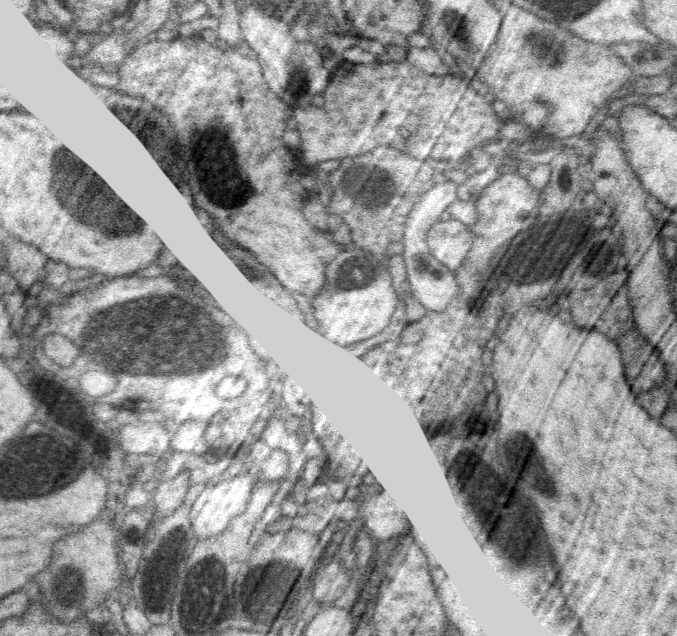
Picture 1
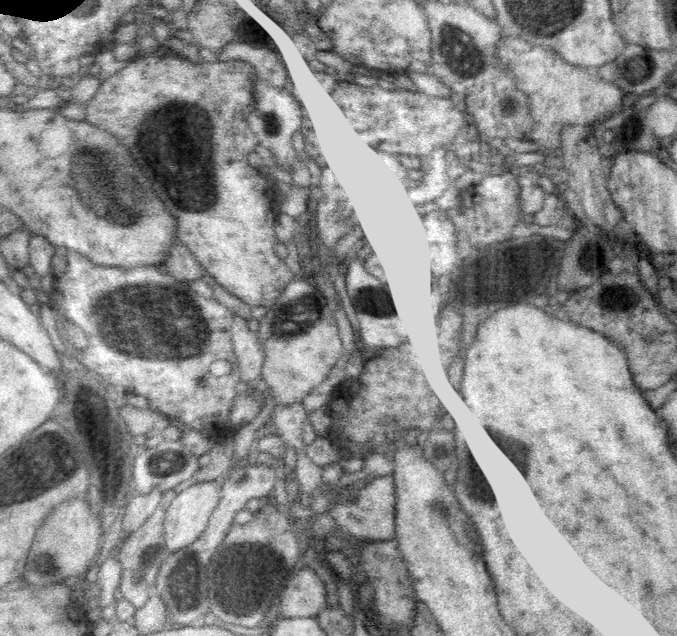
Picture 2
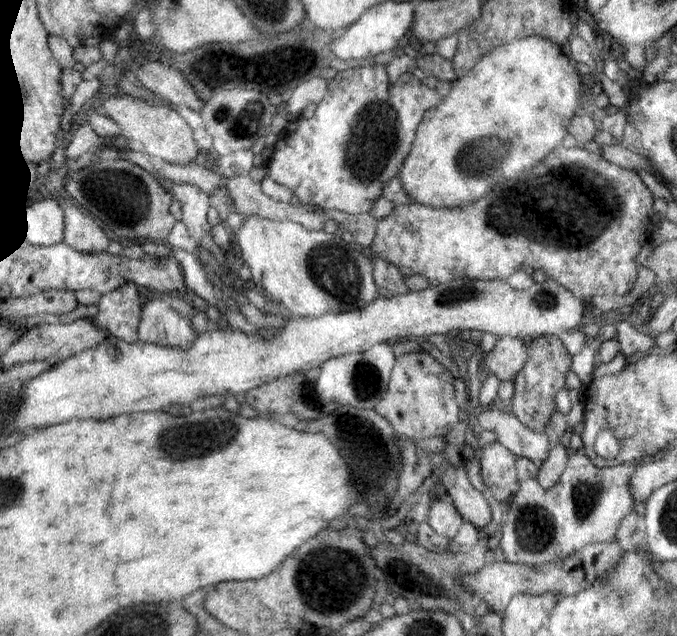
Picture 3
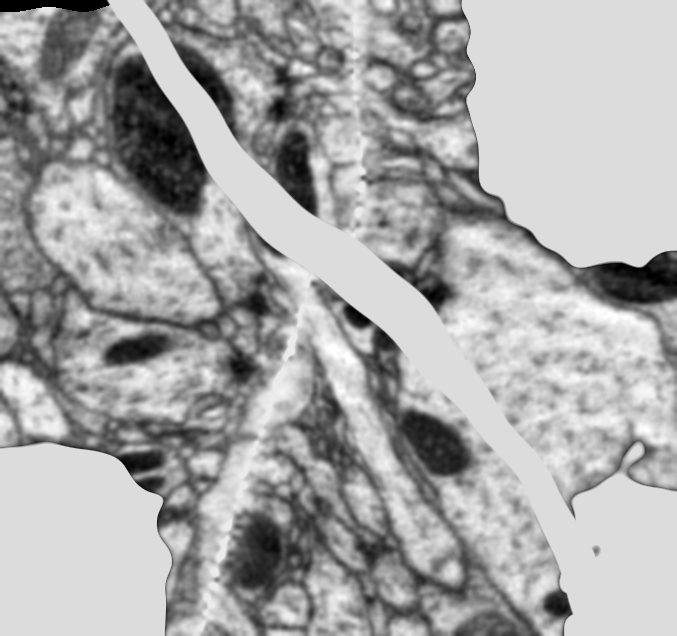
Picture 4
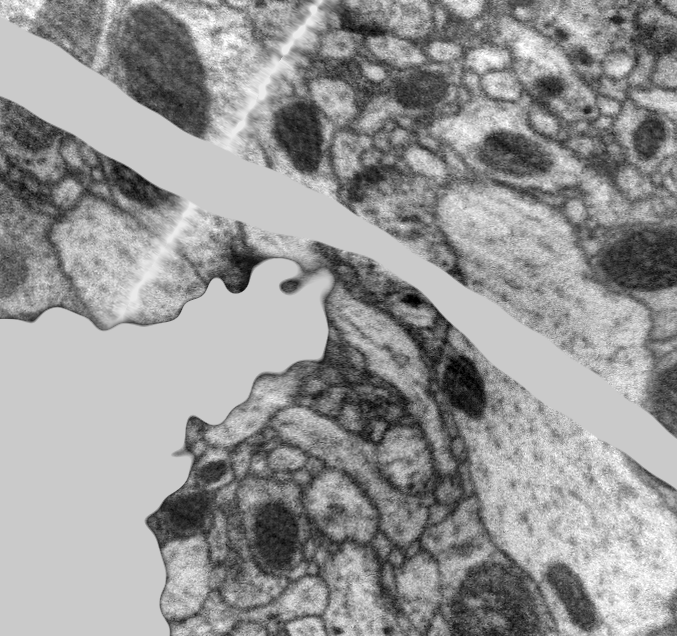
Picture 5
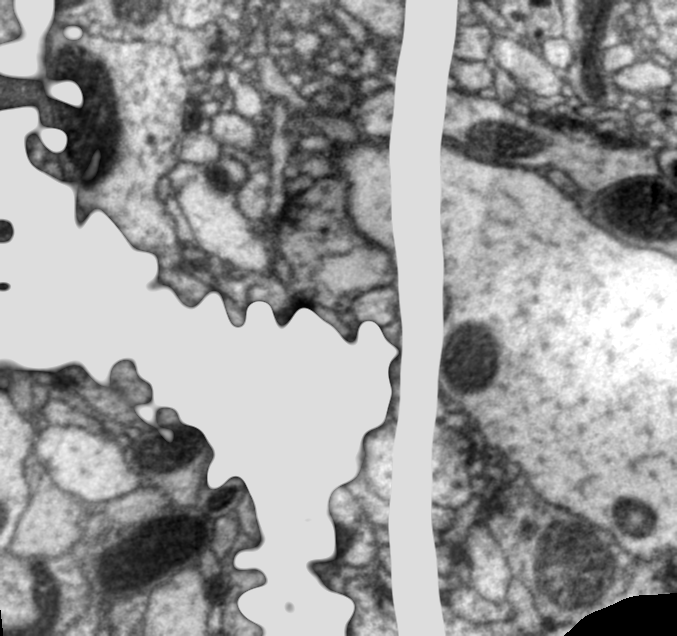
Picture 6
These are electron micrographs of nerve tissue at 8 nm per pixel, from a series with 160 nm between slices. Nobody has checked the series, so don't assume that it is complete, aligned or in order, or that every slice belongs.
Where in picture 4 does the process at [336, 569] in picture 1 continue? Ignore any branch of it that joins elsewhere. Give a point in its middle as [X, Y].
[291, 605]

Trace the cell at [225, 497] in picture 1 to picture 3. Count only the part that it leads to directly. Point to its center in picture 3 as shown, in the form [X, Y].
[160, 133]

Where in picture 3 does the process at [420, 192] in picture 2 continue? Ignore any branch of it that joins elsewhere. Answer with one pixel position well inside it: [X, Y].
[510, 433]

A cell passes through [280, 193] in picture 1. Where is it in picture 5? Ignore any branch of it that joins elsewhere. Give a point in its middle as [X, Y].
[165, 50]

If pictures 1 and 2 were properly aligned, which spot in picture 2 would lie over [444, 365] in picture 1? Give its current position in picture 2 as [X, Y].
[406, 401]

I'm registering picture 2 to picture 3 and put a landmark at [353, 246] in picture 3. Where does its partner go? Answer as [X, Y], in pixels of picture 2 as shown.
[260, 317]

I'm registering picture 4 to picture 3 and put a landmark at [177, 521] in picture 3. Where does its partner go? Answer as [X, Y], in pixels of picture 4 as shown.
[595, 397]

